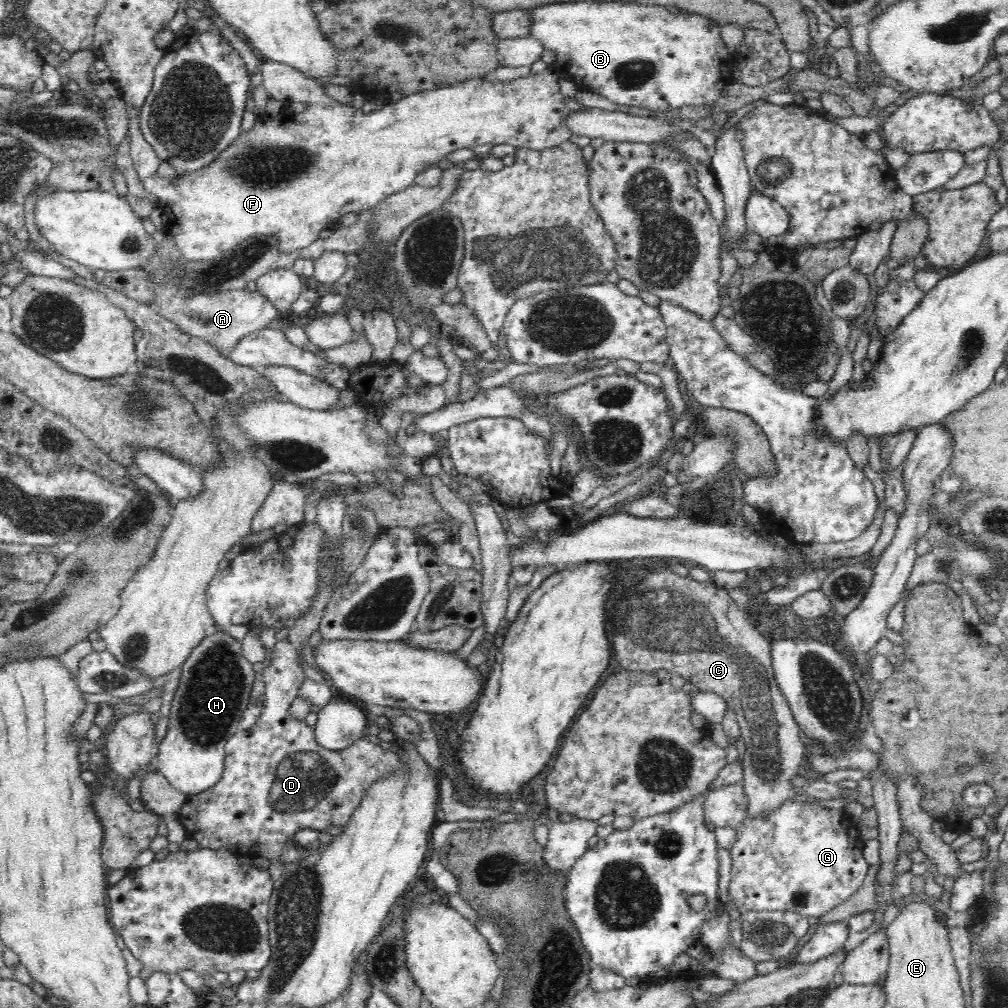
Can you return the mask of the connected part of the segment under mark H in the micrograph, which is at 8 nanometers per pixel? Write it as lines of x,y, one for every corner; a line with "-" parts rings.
214,628
205,631
202,643
186,659
180,667
181,676
171,705
168,730
158,752
158,770
168,782
185,795
195,795
210,790
220,782
224,774
227,740
241,728
242,713
252,692
256,672
252,664
244,657
241,650
242,642
234,640
228,632
214,633

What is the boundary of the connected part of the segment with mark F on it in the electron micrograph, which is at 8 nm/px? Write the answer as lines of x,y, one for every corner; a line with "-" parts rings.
549,66
540,74
518,76
518,78
508,80
508,82
502,82
502,80
492,82
486,80
485,77
474,77
464,82
444,85
444,88
412,94
402,98
402,100
398,100
398,102
388,102
381,110
372,112
362,112
360,108
352,108
352,106
340,103
338,100
330,98
326,94
325,88
320,86
320,84
306,79
302,74
300,74
300,78
302,78
302,90
298,86
298,94
300,96
296,98
296,102
306,104
304,112
292,113
285,107
279,118
272,119
267,115
259,116
252,130
248,130
248,132
241,131
240,136
236,137
236,140
233,140
234,142
228,148
224,148
220,155
216,156
210,164
206,164
206,166
202,166
200,170
194,172
184,172
186,173
185,176
181,173
182,176
179,180
176,180
176,183
174,183
174,180
166,180
166,178
162,178
162,176
157,174
146,178
142,182
144,190
158,198
160,202
159,207
166,214
172,239
176,248
178,248
179,254
185,260
192,262
214,260
219,254
257,235
276,237
281,242
280,249
284,249
284,251
290,252
303,249
310,246
314,241
319,240
320,232
324,228
333,230
337,228
337,222
345,214
355,212
362,215
364,211
373,209
391,194
414,185
416,176
420,172
426,171
429,167
437,167
440,160
447,159
456,150
462,150
463,148
474,149
476,146
484,144
510,144
510,146
516,149
545,150
546,148
553,148
570,141
570,137
575,135
575,132
567,124
567,119
573,112
568,108
569,97
562,94
560,84
558,84
560,80
559,74
554,71
552,66

